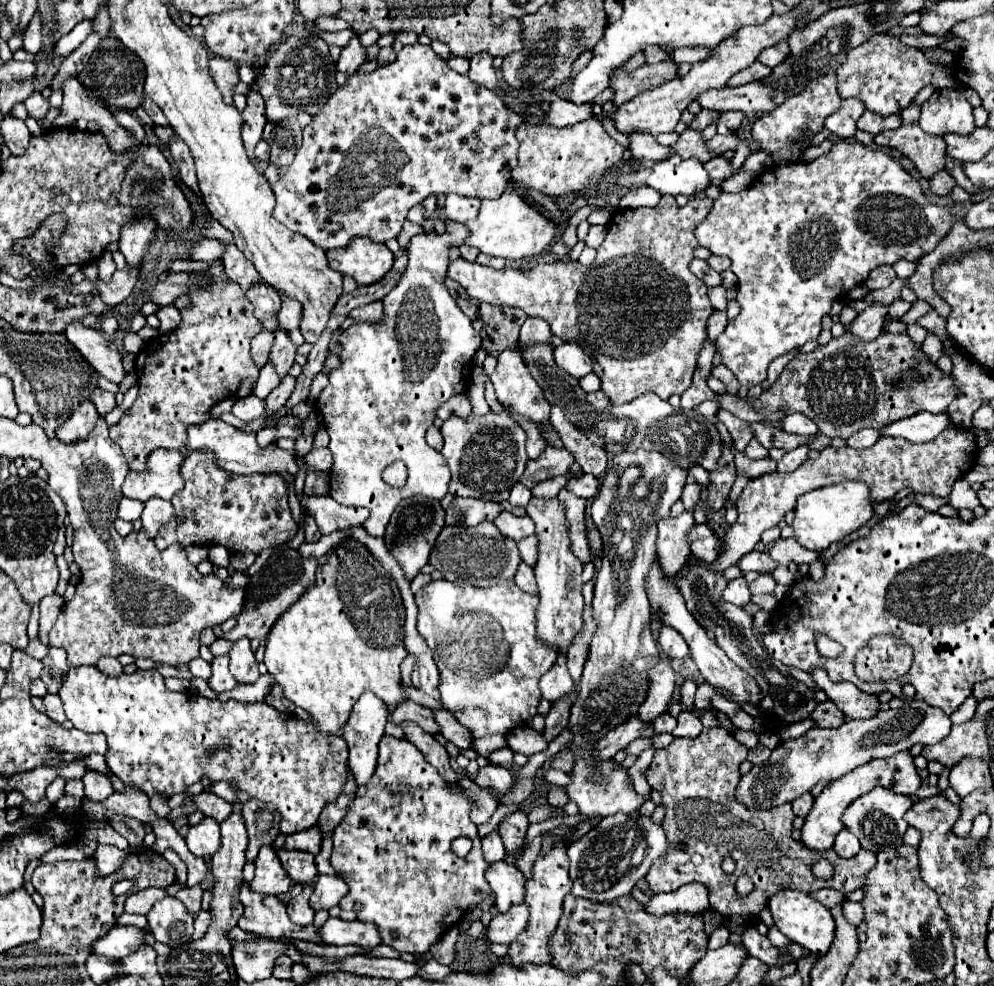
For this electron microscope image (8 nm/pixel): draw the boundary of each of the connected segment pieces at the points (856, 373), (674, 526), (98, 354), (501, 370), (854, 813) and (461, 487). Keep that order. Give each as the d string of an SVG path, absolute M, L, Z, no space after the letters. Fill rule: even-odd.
M844 333L842 337L832 339L828 345L816 347L812 353L796 355L784 367L778 381L764 391L758 401L760 411L768 421L774 421L776 409L786 405L790 413L800 411L808 415L818 425L822 435L848 439L852 433L864 427L882 429L892 421L912 417L920 411L946 411L954 397L956 387L952 377L944 375L934 363L930 363L906 333L880 333L880 337L870 343ZM886 377L892 377L896 383L894 389L886 383ZM858 387L862 387L860 397Z
M684 511L680 517L668 517L658 521L658 537L656 537L656 559L666 577L674 579L682 569L684 561L688 561L688 541L686 533L694 525L692 513Z
M74 321L66 329L66 339L80 351L80 355L96 369L98 375L112 383L122 383L126 371L122 367L122 355L116 345L100 331L84 327L82 323Z
M506 349L498 355L498 365L490 375L500 401L510 403L520 415L532 421L546 421L550 413L550 403L544 399L542 389L528 373L520 353L516 349Z
M876 787L870 793L852 801L852 805L848 805L848 809L844 811L842 823L846 829L850 829L860 839L862 849L880 853L880 849L896 849L902 845L902 837L908 827L908 823L904 821L904 813L910 807L912 807L910 797L896 795L894 791L886 787Z
M488 413L484 417L468 415L466 419L450 417L442 425L444 447L442 455L452 471L450 493L460 497L480 497L502 503L514 483L524 473L526 455L526 433L506 413Z

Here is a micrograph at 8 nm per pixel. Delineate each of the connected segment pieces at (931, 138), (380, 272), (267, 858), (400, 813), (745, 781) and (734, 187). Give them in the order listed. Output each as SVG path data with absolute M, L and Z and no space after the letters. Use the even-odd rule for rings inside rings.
M918 123L902 125L896 131L882 131L874 137L874 143L880 147L898 149L908 157L918 173L924 179L930 179L934 173L946 169L946 143L942 137L924 133Z
M356 237L344 249L326 251L332 269L342 275L350 275L358 285L372 285L380 281L394 263L392 251L384 243Z
M264 847L260 849L256 857L256 875L250 881L250 889L256 893L266 893L266 895L282 895L290 889L292 879L284 871L276 849Z
M390 735L382 737L376 773L372 775L370 783L362 787L362 791L364 793L356 795L352 811L344 815L332 833L332 867L350 887L346 899L350 903L362 903L358 921L376 923L384 945L412 955L426 953L432 943L436 943L468 913L470 903L492 897L492 889L484 879L488 863L482 855L476 825L470 821L470 799L466 797L464 789L452 791L448 785L444 785L438 771L410 741L394 739ZM460 835L470 837L474 843L472 851L464 859L454 855L450 849L452 841ZM394 931L400 937L392 937Z
M910 701L902 709L880 711L872 719L850 719L836 729L814 727L798 739L782 741L766 763L754 765L750 773L742 775L736 789L736 799L754 809L770 809L790 803L802 793L808 793L818 781L840 779L848 775L848 771L872 759L908 751L916 743L930 745L942 741L950 733L950 727L950 717L942 709L930 707L924 701Z
M742 171L738 175L734 175L730 181L724 181L724 191L730 191L730 193L740 193L742 189L746 189L748 185L752 183L752 173L748 171Z

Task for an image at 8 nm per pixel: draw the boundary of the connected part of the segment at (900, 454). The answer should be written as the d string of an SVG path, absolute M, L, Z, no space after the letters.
M944 429L936 439L928 443L910 443L902 437L880 437L872 447L868 449L834 449L828 447L820 453L816 461L808 459L804 461L796 471L792 473L768 473L756 479L750 479L746 489L736 501L738 519L734 525L726 527L720 541L724 541L724 555L720 555L720 561L706 563L708 569L724 571L730 565L736 565L740 557L750 553L756 543L760 541L760 535L778 525L788 511L796 507L796 499L812 489L820 489L826 485L840 483L844 479L860 479L870 487L870 495L874 503L892 499L900 489L914 489L916 493L930 493L938 497L948 497L952 491L952 485L956 479L964 477L970 467L974 465L978 455L978 447L974 441L972 431L968 429Z

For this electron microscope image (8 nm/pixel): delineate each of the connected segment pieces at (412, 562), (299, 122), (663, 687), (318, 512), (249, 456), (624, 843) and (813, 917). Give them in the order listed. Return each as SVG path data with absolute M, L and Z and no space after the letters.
M410 497L410 499L400 501L400 505L396 507L388 523L384 541L390 553L396 557L398 565L404 569L404 575L408 581L412 581L418 575L418 571L428 563L430 551L442 527L444 527L444 509L440 507L440 501L426 499L426 497Z
M298 113L296 117L288 117L278 123L266 123L262 139L272 147L270 163L290 165L294 161L294 155L302 145L302 129L310 121L312 117L308 113Z
M660 659L656 663L656 669L652 669L652 673L648 673L648 681L650 681L648 697L644 699L644 705L640 705L640 711L638 711L638 715L646 723L646 729L642 731L644 737L654 735L652 719L668 711L668 703L672 699L672 691L676 685L676 673L666 659Z
M302 497L300 505L306 515L314 517L318 523L318 529L322 535L328 535L332 531L362 525L370 511L362 507L344 507L336 503L332 497Z
M210 419L204 425L194 425L188 429L188 443L184 451L196 451L196 449L208 449L216 455L218 465L230 473L238 473L238 475L252 475L252 473L290 473L296 477L296 473L300 471L296 455L290 451L284 451L280 447L276 447L274 443L270 443L268 447L260 447L256 441L256 433L246 433L240 431L220 419Z
M640 813L604 817L600 825L592 827L580 841L572 841L568 847L570 877L574 881L572 893L590 901L610 903L632 891L638 879L646 877L650 865L662 857L668 849L668 839L660 825L652 823Z
M780 891L776 895L772 895L768 899L768 907L772 911L774 923L776 927L792 941L802 945L804 949L808 949L814 955L824 955L828 953L832 941L834 941L834 919L830 915L830 911L820 905L818 901L814 901L808 893L804 891Z

